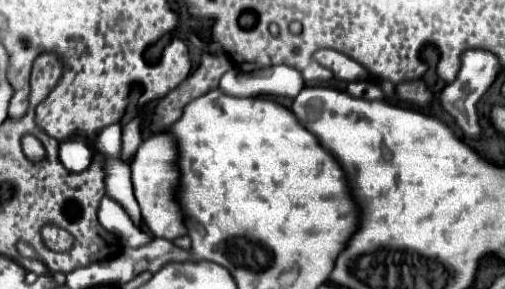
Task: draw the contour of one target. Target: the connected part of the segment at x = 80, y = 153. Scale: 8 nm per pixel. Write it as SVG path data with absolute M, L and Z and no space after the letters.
M75 137L59 145L59 159L71 173L81 173L91 165L93 151L85 139Z

